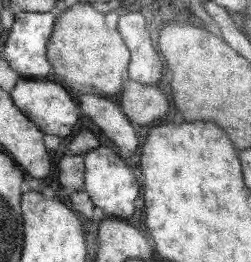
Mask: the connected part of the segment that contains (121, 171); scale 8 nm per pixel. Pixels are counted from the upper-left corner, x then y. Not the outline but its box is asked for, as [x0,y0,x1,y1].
[84,146,139,219]

